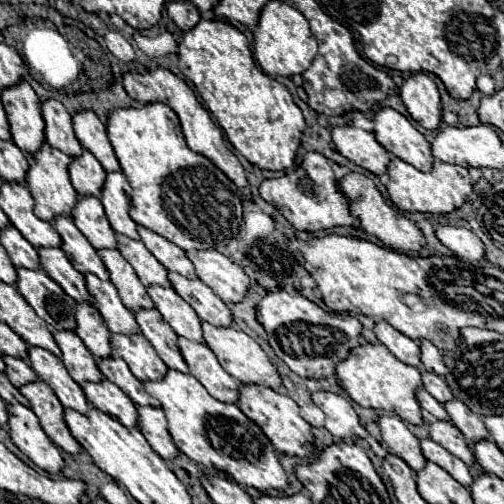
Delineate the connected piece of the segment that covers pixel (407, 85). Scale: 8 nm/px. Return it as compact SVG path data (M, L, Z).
M427 73L409 75L399 89L399 97L421 127L437 129L441 125L441 101L433 77Z

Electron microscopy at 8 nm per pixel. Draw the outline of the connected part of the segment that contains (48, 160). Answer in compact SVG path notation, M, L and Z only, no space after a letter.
M43 143L41 149L37 153L33 153L29 157L29 171L27 171L27 187L33 195L33 213L39 217L39 219L45 219L49 223L53 223L53 219L57 215L67 215L71 217L71 209L73 209L73 203L77 201L77 191L73 189L71 181L69 181L69 173L67 173L67 167L69 167L69 155L49 147L49 143Z

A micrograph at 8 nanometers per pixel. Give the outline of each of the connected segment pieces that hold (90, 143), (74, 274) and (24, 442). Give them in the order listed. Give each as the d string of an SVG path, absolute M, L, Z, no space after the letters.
M81 109L73 115L73 131L83 149L91 151L105 171L121 171L117 157L113 155L113 147L109 143L105 125L91 109Z
M39 247L37 249L41 259L41 269L57 283L61 289L73 297L75 301L81 299L89 303L89 293L85 291L85 277L69 263L65 253L59 247Z
M9 403L7 415L9 437L17 449L25 453L39 469L47 473L59 473L63 469L63 457L41 429L35 413L21 403Z

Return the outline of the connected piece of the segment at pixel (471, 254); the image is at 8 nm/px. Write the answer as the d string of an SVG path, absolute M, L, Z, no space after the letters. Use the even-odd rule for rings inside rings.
M437 225L435 227L435 237L449 247L459 259L465 259L469 263L481 261L485 257L485 247L481 239L465 229L465 227L453 227L453 225Z

